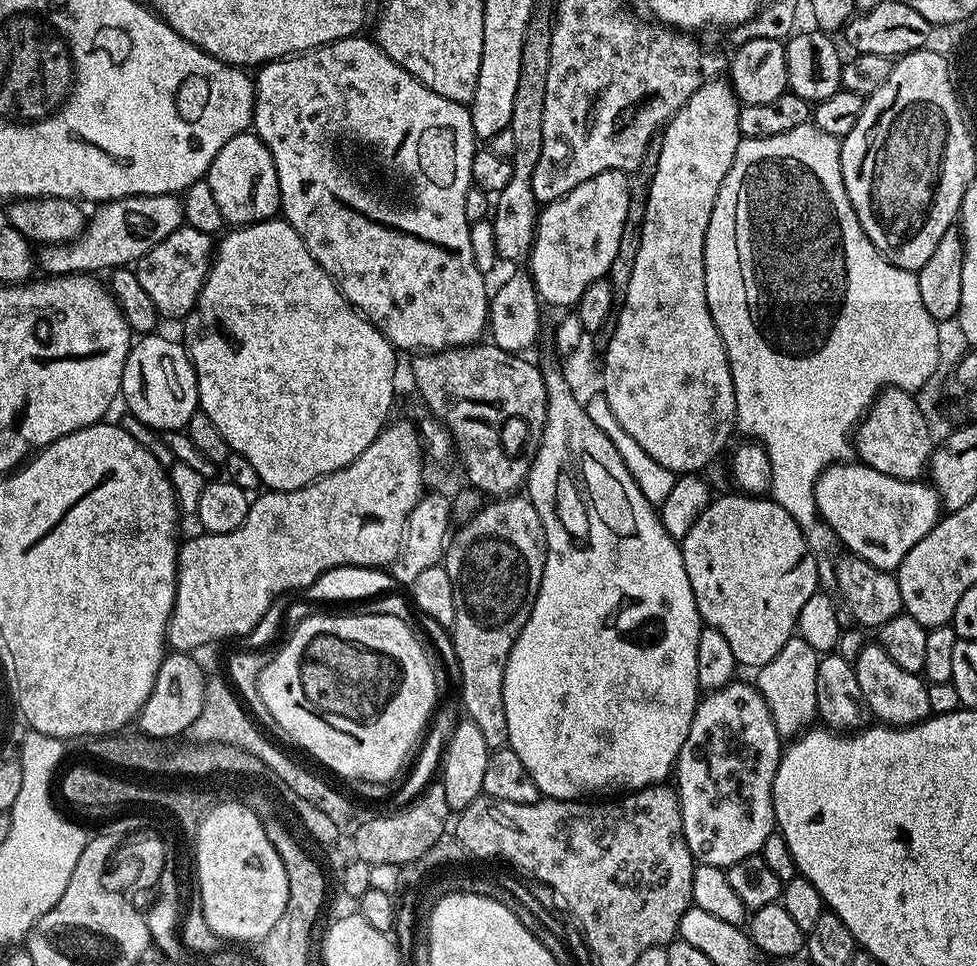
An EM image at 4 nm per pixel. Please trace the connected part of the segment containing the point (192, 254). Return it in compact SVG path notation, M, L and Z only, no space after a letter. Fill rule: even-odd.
M181 226L174 230L174 234L158 242L158 246L149 250L141 260L136 261L134 271L138 282L142 282L142 290L150 294L161 317L168 319L169 316L170 319L179 321L192 311L208 276L208 269L212 267L213 255L214 240L209 233Z

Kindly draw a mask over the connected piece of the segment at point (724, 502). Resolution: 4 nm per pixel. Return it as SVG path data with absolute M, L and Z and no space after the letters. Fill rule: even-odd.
M717 495L707 510L698 518L698 522L694 522L694 526L690 526L690 530L683 540L679 541L679 545L682 550L682 558L686 562L686 574L690 578L690 586L694 590L694 602L700 611L701 621L707 627L718 630L718 634L722 634L722 638L726 638L726 642L730 642L730 650L734 650L737 665L744 667L745 664L746 667L752 668L751 670L759 670L763 664L774 658L774 654L778 654L778 650L782 650L782 646L786 646L788 640L792 639L796 632L796 619L802 606L806 606L810 594L818 591L819 584L816 583L820 580L820 572L816 569L816 556L812 553L807 538L804 537L807 536L805 529L801 528L798 522L794 522L794 518L790 518L790 514L786 514L786 510L782 510L782 506L778 506L771 498L761 498L759 495L737 495Z

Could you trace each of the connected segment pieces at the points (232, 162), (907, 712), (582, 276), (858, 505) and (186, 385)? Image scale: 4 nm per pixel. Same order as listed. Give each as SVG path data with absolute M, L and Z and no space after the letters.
M255 131L239 132L230 138L230 142L218 150L214 162L208 167L206 179L218 201L218 210L222 210L222 218L229 225L257 224L273 219L280 212L280 191L274 158Z
M872 642L854 656L854 667L862 698L866 698L873 717L884 726L907 726L927 720L930 715L928 684L917 673L902 670L880 643Z
M603 172L574 186L574 190L570 190L562 198L551 200L539 209L536 234L526 264L532 267L528 268L536 286L536 295L545 305L566 303L568 292L573 292L573 297L578 298L586 290L586 286L590 286L590 282L607 277L608 268L618 252L618 242L626 220L628 180L629 173L626 172Z
M859 462L832 464L816 479L816 511L819 519L824 519L832 527L833 534L848 547L845 549L851 555L861 556L876 568L885 570L895 570L902 558L906 558L906 554L910 554L910 550L914 550L914 546L918 546L942 518L940 495L931 483L899 480Z
M144 334L128 350L122 370L120 396L122 404L132 411L140 424L153 428L157 434L187 429L190 418L198 410L196 372L183 343L167 340L161 334Z

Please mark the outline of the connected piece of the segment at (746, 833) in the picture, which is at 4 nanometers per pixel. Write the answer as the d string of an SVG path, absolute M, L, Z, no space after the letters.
M755 683L727 684L707 693L697 703L696 713L690 722L690 734L686 734L686 742L682 742L674 769L674 787L680 797L686 846L696 864L726 870L734 866L734 862L742 862L742 858L759 853L766 838L770 838L776 828L772 787L781 755L780 731L774 726L774 718Z

